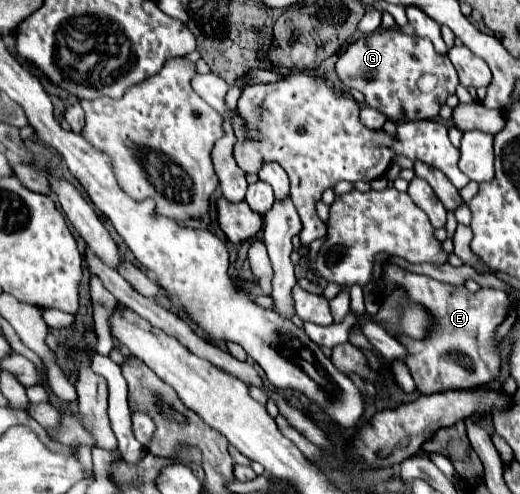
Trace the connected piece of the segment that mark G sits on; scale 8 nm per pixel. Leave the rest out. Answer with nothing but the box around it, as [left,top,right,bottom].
[336,30,458,120]

